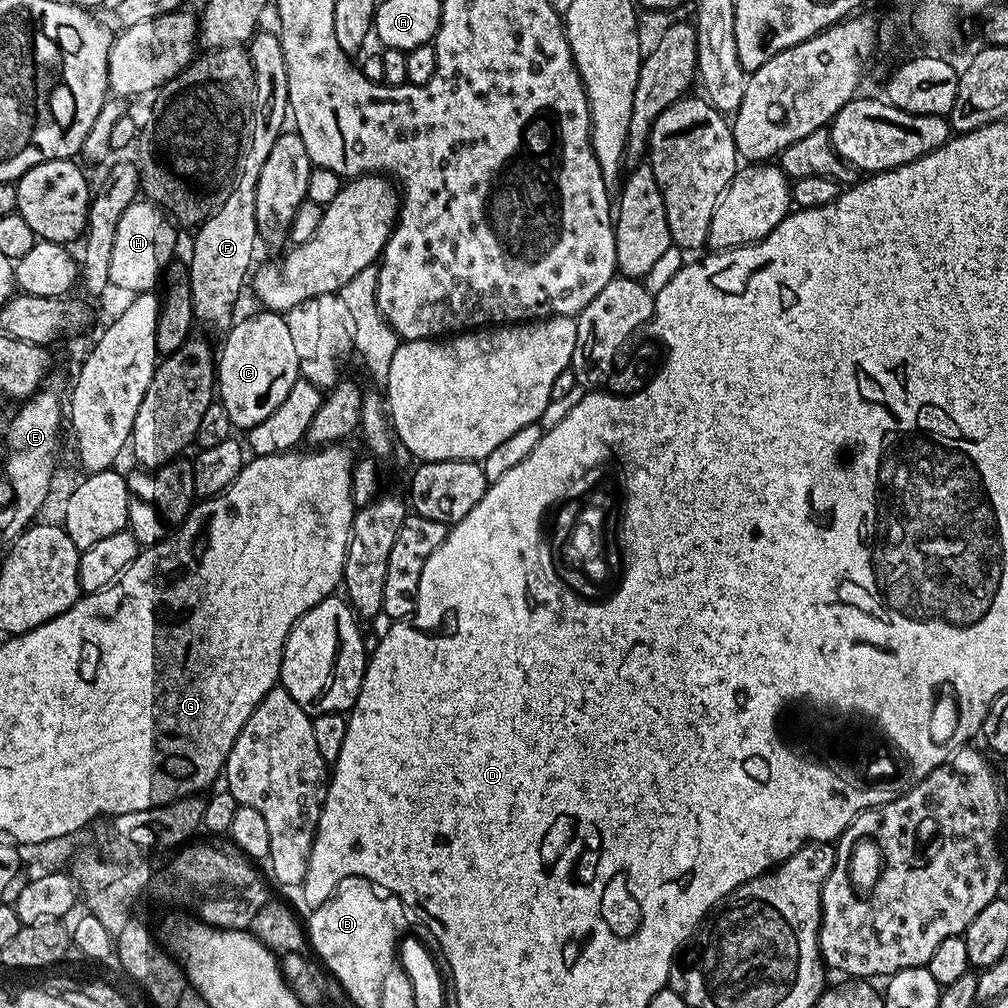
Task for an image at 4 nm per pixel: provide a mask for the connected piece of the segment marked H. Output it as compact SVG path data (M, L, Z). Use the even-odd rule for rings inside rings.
M138 198L130 206L126 206L126 211L122 218L118 218L118 230L114 233L114 250L110 257L110 285L113 289L122 286L136 293L150 292L157 286L156 279L160 276L160 271L172 260L172 255L176 252L176 231L177 225L173 223L167 212L158 205L153 204L147 198Z

